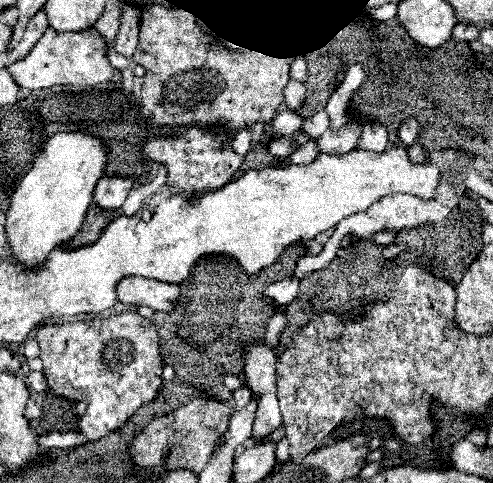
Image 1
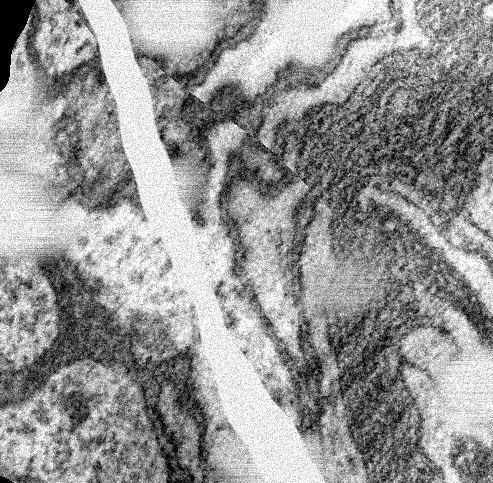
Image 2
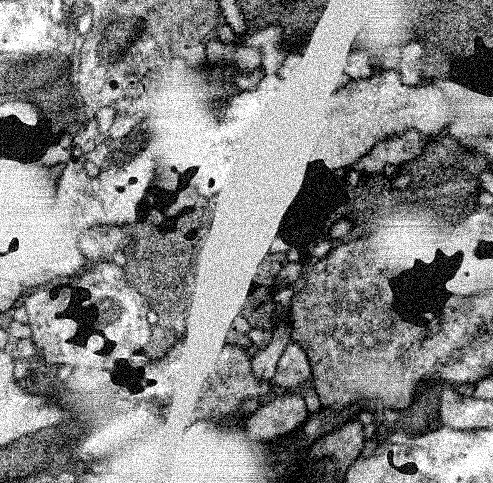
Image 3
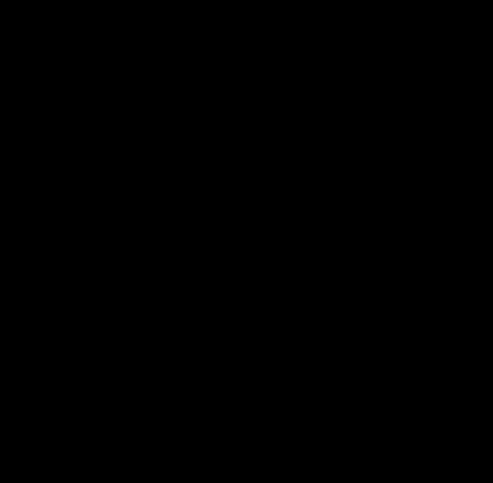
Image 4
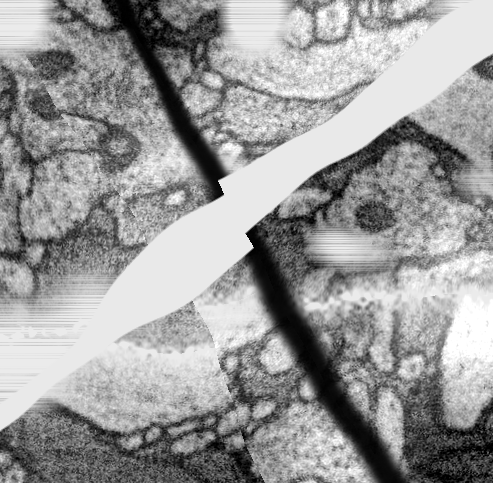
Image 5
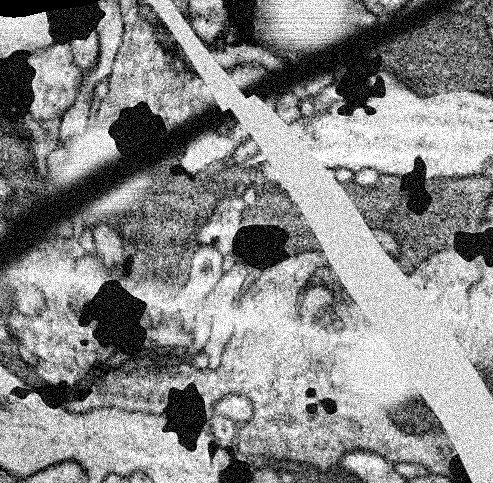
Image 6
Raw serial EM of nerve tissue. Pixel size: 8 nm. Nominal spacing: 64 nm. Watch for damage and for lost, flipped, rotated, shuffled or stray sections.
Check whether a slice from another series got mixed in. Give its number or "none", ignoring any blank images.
2

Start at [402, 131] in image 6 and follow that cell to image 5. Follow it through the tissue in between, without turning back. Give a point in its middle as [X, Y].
[123, 389]

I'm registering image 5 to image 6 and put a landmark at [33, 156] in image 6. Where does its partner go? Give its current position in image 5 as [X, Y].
[426, 443]

